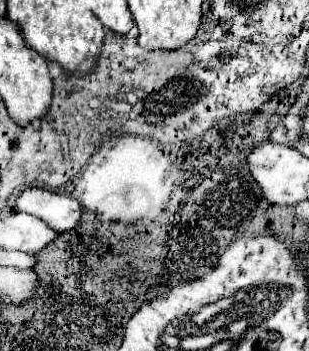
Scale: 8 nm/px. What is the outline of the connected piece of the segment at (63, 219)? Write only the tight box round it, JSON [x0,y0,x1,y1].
[16,188,80,232]

